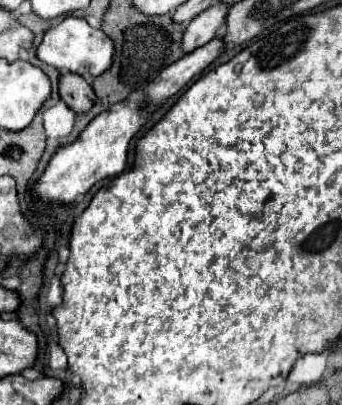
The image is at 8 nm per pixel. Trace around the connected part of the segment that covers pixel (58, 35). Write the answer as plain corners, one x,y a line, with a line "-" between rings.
68,16
60,24
52,26
46,30
42,44
36,50
38,58
50,66
54,66
60,72
74,72
74,74
90,74
90,76
100,76
108,66
112,66
112,38
108,38
102,30
92,28
86,20

